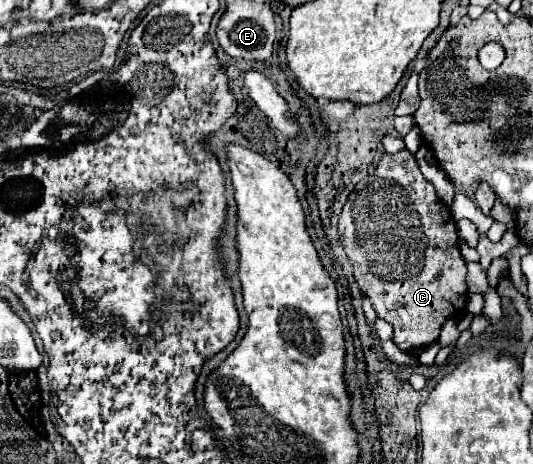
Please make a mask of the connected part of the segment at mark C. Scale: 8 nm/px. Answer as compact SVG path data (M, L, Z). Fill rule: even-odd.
M409 149L393 155L385 153L375 173L355 185L339 217L339 239L353 263L359 289L371 299L377 317L393 325L393 343L401 351L411 353L429 347L437 341L441 325L449 317L463 315L467 305L467 267L459 251L457 225L451 209L437 197L433 183L423 177Z

